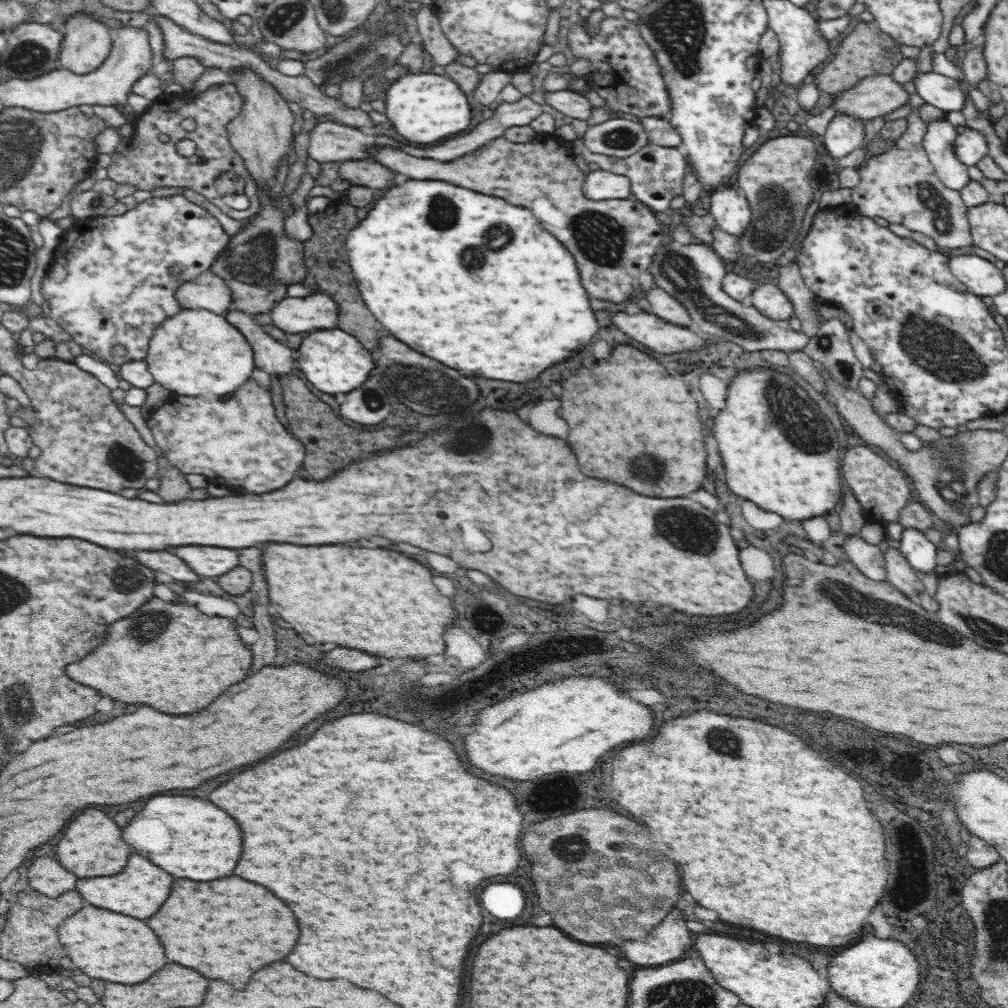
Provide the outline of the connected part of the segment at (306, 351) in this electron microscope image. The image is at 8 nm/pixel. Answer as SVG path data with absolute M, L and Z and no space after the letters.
M338 328L310 332L302 340L298 350L300 350L300 360L296 362L300 362L302 372L318 390L326 394L347 393L362 386L368 380L370 370L374 368L372 354L354 336Z

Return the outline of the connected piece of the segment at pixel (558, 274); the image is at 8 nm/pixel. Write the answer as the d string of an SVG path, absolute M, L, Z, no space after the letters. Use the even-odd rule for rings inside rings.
M408 180L385 192L386 194L370 210L370 214L348 232L345 248L366 306L380 320L380 324L384 324L384 328L388 328L400 342L412 346L414 350L424 348L426 356L436 358L438 362L454 370L472 372L482 378L496 378L496 380L506 380L506 382L534 380L540 376L542 370L550 368L552 364L560 360L570 358L580 346L592 342L592 334L598 330L598 324L596 324L596 318L592 316L586 290L580 284L576 262L572 254L550 232L546 232L540 226L540 222L536 220L531 210L514 206L500 197L464 190L460 186L452 186L448 182L438 182L438 180L434 182Z

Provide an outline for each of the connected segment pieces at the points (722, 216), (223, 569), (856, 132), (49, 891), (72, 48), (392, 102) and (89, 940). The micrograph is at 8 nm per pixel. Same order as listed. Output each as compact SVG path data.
M730 185L723 186L711 194L709 212L714 217L718 228L738 238L752 220L752 211L744 194Z
M180 546L168 550L172 554L180 554L192 570L196 570L199 576L214 579L226 574L229 570L238 566L238 552L228 548L216 548L216 546Z
M837 114L832 118L823 138L825 144L823 150L826 150L830 157L842 158L842 156L846 156L856 148L863 146L865 139L864 122L848 115Z
M41 856L28 868L28 889L34 889L50 898L74 891L77 876L66 872L60 861L52 856Z
M83 14L60 20L65 36L59 61L64 69L76 74L97 70L110 55L114 37L112 27Z
M430 72L410 73L382 87L387 118L392 121L396 132L408 138L410 142L430 144L446 136L452 136L460 130L466 130L470 126L472 112L464 92L458 88L456 82L444 76Z
M88 906L66 918L57 929L60 934L58 942L62 942L62 948L66 948L66 956L81 972L90 974L92 980L100 978L108 980L108 983L136 984L148 980L150 972L168 962L168 958L164 958L164 950L158 948L160 942L152 930L148 930L148 926L136 918Z

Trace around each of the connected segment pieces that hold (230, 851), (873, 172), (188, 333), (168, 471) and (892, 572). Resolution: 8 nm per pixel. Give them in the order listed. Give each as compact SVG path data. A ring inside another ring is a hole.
M154 796L146 802L142 812L124 828L124 840L138 852L148 856L156 866L170 872L176 878L190 880L216 880L224 876L232 876L236 862L240 860L240 830L236 830L236 822L224 814L224 810L216 810L212 802L190 796Z
M918 93L909 95L908 101L913 106L913 111L906 117L908 129L902 134L901 138L896 140L893 150L870 157L858 169L861 182L851 190L851 207L857 209L864 216L881 216L889 224L903 224L911 231L922 232L922 234L930 236L938 247L953 249L970 246L973 244L973 240L967 219L966 203L964 203L958 191L949 189L940 181L940 177L936 174L933 164L930 162L929 156L923 147L923 139L926 135L928 124L920 118L919 106L926 102Z
M204 309L182 310L176 318L168 318L160 330L155 330L145 361L156 382L168 390L188 390L176 394L189 397L222 396L240 388L252 376L252 347L224 316Z
M157 456L156 461L158 466L156 478L160 481L156 493L163 499L163 502L176 503L187 499L193 488L186 481L184 473L175 468L164 456Z
M892 548L884 553L887 581L898 587L908 599L914 599L920 591L924 591L924 583L918 578L918 571L912 568L900 549Z

